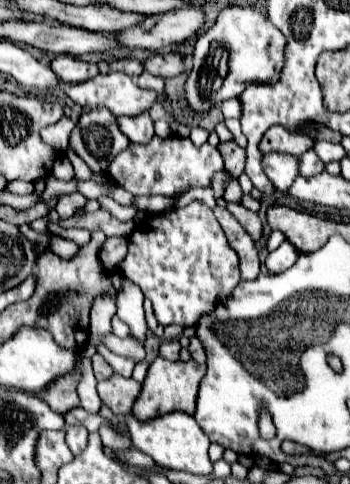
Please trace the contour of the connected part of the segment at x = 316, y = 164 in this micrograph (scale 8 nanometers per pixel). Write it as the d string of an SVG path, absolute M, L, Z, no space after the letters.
M307 150L305 154L299 156L299 160L301 160L301 174L303 176L313 176L313 174L319 174L319 172L325 170L325 164L315 154L315 150Z

